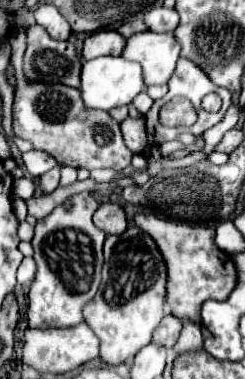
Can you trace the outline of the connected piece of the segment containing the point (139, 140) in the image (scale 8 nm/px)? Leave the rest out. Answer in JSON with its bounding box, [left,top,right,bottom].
[121,117,147,153]

